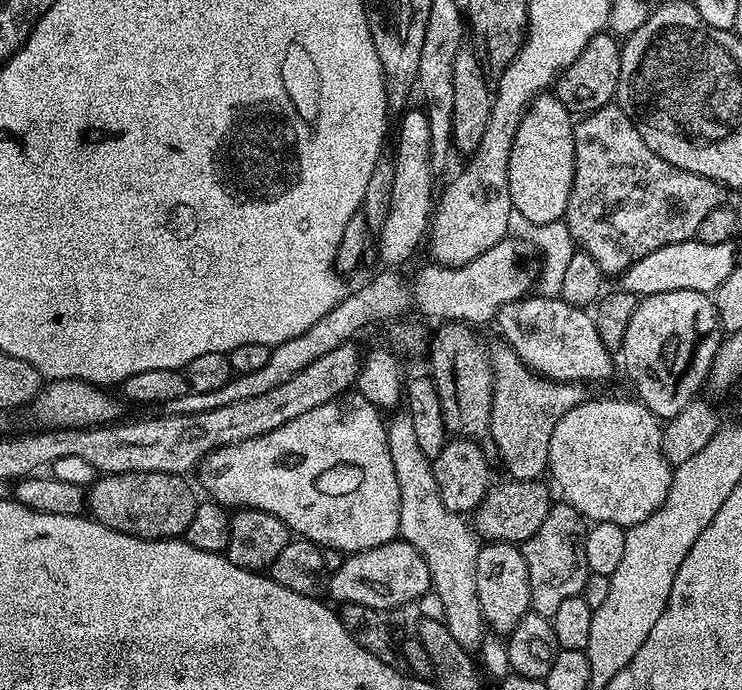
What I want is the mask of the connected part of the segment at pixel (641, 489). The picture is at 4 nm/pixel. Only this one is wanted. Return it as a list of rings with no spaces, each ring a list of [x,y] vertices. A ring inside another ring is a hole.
[[[589,398],[583,404],[574,406],[574,410],[570,410],[558,422],[558,426],[554,426],[554,434],[550,434],[550,450],[548,451],[548,466],[547,471],[552,472],[552,476],[556,479],[556,484],[560,487],[560,492],[565,501],[571,504],[572,507],[579,510],[580,515],[585,521],[601,524],[602,522],[614,522],[619,524],[621,528],[627,530],[633,524],[642,522],[654,510],[658,510],[662,506],[662,502],[666,500],[666,494],[670,490],[670,482],[672,481],[673,465],[669,464],[667,458],[664,457],[662,450],[662,434],[664,433],[661,421],[654,413],[641,404],[639,399],[631,398],[632,400],[595,400]]]

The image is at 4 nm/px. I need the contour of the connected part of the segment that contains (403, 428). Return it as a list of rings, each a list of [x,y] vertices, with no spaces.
[[[400,410],[393,420],[387,421],[388,445],[390,446],[390,462],[394,462],[394,474],[398,478],[398,494],[400,495],[400,535],[399,539],[413,544],[422,554],[426,566],[432,575],[431,591],[442,598],[445,623],[450,634],[458,638],[460,645],[469,650],[481,647],[481,640],[486,635],[484,615],[478,602],[478,582],[476,581],[476,567],[478,566],[478,554],[482,544],[478,539],[471,523],[461,513],[454,510],[446,510],[442,503],[442,494],[438,494],[438,482],[432,473],[432,460],[418,446],[418,434],[414,434],[414,422],[407,411]]]

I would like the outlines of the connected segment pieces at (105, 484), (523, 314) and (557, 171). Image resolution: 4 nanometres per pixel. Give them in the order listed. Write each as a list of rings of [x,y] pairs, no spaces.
[[[110,472],[101,475],[86,488],[86,508],[91,519],[115,532],[130,534],[143,540],[175,540],[183,537],[184,531],[194,519],[198,496],[192,493],[183,475],[174,472]]]
[[[536,294],[502,306],[495,323],[500,324],[501,330],[508,335],[507,345],[518,354],[518,358],[549,380],[589,382],[608,380],[612,376],[614,356],[602,346],[591,311],[555,296]]]
[[[554,94],[532,99],[524,111],[510,150],[508,181],[512,207],[532,224],[554,223],[563,217],[574,178],[574,117]]]

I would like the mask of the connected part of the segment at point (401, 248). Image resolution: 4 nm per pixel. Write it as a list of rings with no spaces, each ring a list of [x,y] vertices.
[[[413,106],[409,107],[401,115],[401,117],[403,118],[398,126],[398,132],[396,134],[396,148],[394,150],[394,155],[392,155],[392,161],[394,164],[393,166],[394,179],[392,181],[392,197],[390,199],[390,211],[388,212],[386,220],[384,220],[384,224],[381,226],[380,230],[377,231],[376,234],[376,238],[378,238],[378,254],[386,263],[388,263],[385,264],[388,266],[396,266],[392,264],[400,264],[406,261],[411,256],[412,252],[417,248],[419,242],[421,245],[421,242],[423,241],[423,238],[425,237],[425,234],[429,229],[431,213],[434,208],[434,192],[432,196],[432,167],[434,167],[434,161],[432,158],[432,135],[430,134],[430,124],[427,113],[424,112],[424,110],[420,109],[419,107],[416,108],[413,108]]]

